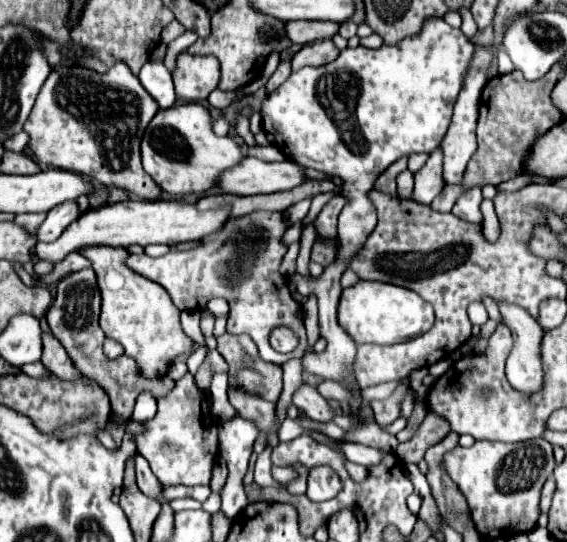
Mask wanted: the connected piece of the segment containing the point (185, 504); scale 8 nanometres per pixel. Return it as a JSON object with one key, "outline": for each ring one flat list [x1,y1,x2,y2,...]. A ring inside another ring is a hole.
{"outline":[[179,498,179,500,171,500,169,502,171,504,171,508,177,512,177,510,197,510,197,508,201,508,201,502,197,502,197,500,193,500,193,498]]}

